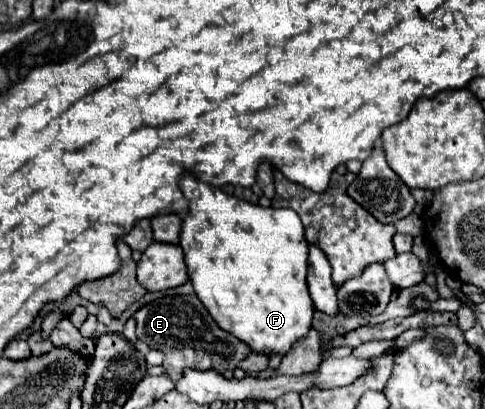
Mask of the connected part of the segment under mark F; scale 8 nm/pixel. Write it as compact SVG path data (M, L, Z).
M183 176L181 190L189 200L189 214L183 218L183 228L181 228L181 248L185 252L189 280L195 288L197 298L209 310L209 314L219 324L219 328L245 342L253 352L267 356L269 354L285 356L297 340L307 336L315 308L331 316L339 314L337 286L331 280L331 266L325 254L317 246L309 248L309 244L305 242L305 230L301 226L301 220L293 210L261 208L243 202L235 196L227 196L219 188L199 182L193 176Z

